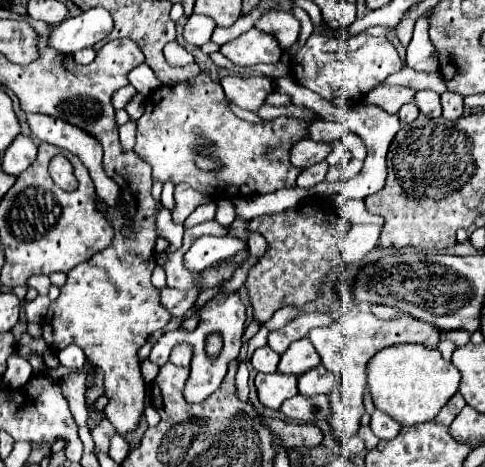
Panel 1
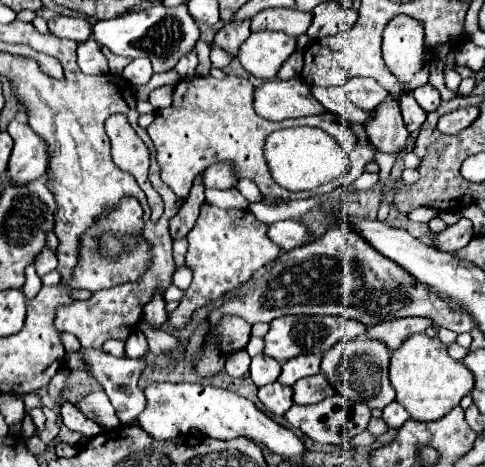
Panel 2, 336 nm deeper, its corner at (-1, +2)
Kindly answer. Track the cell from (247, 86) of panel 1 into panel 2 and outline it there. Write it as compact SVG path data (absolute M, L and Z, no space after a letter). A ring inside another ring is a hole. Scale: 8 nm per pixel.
M300 76L264 82L254 92L254 110L266 120L286 120L326 112L322 104L314 100L310 86Z

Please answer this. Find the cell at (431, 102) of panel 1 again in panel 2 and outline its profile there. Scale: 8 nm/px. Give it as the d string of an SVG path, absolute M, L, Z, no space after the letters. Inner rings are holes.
M424 84L424 86L416 88L416 90L412 92L412 96L416 98L416 102L418 102L426 112L436 110L438 104L440 104L440 94L438 94L438 90L432 88L430 84Z

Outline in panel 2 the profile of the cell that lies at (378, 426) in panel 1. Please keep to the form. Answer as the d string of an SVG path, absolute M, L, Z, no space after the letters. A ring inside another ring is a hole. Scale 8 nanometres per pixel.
M398 402L388 404L382 412L384 412L384 414L382 414L382 420L384 420L390 428L400 428L400 426L410 418L410 414L406 412L406 408L404 408L402 404L398 404Z

